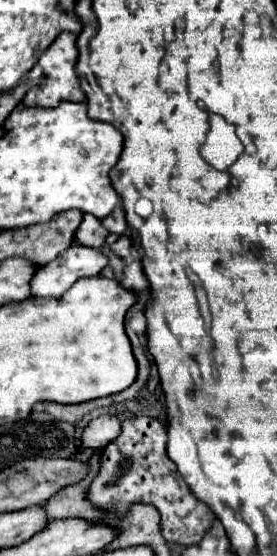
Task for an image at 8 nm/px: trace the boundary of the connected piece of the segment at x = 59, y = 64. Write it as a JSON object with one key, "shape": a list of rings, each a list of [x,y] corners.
{"shape":[[[61,33],[51,43],[51,47],[45,49],[43,57],[39,57],[39,63],[37,63],[37,65],[41,65],[45,79],[43,79],[41,85],[27,91],[21,105],[25,105],[25,107],[57,107],[61,103],[61,99],[67,99],[67,101],[73,101],[73,103],[83,101],[83,91],[79,87],[79,79],[77,79],[77,75],[73,71],[73,65],[77,61],[75,41],[77,41],[75,33]]]}

